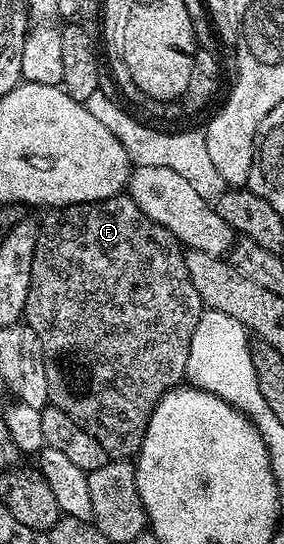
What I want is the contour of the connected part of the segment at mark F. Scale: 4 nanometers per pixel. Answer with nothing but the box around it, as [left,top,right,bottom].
[23,192,203,460]

